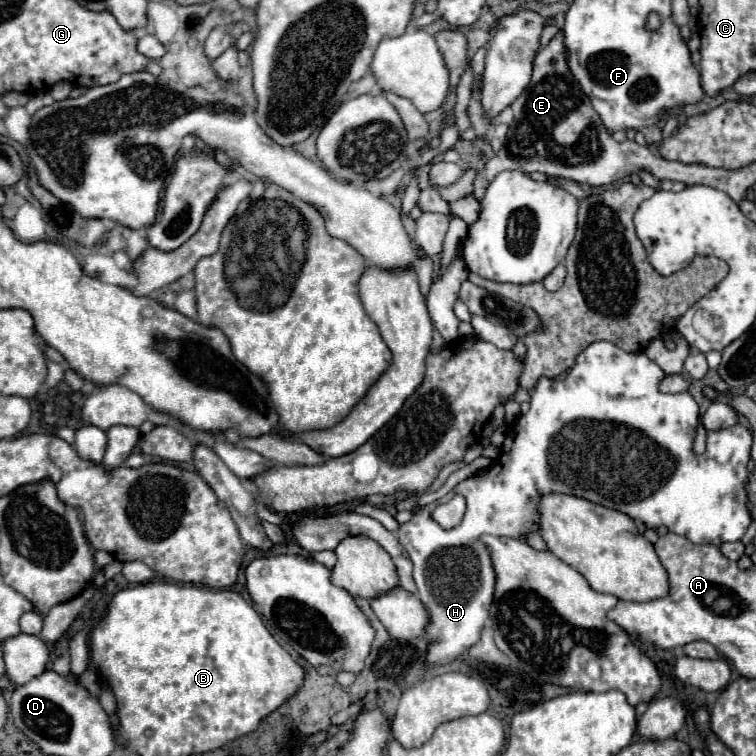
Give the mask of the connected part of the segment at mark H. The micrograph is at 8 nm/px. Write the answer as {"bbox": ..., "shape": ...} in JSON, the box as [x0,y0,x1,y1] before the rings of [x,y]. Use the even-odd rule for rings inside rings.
{"bbox":[397,342,751,666],"shape":[[[595,342],[587,346],[579,356],[575,366],[565,378],[549,379],[541,377],[531,396],[531,408],[523,414],[517,424],[507,432],[501,446],[501,456],[487,470],[487,474],[475,474],[461,484],[457,484],[441,500],[427,504],[421,514],[415,514],[407,524],[399,526],[397,538],[407,550],[413,562],[413,580],[419,592],[419,600],[429,612],[429,624],[425,628],[427,638],[427,666],[443,666],[459,658],[465,650],[477,644],[483,630],[483,622],[489,616],[489,606],[493,602],[495,572],[491,570],[491,558],[487,548],[479,542],[483,534],[523,538],[527,530],[537,530],[535,526],[535,498],[539,494],[561,492],[587,498],[595,504],[621,510],[623,514],[641,520],[647,528],[665,526],[669,532],[689,538],[693,544],[723,544],[741,540],[751,516],[747,512],[747,464],[751,460],[751,432],[737,424],[711,432],[711,448],[707,454],[717,454],[717,462],[707,464],[707,478],[697,478],[699,456],[693,452],[693,442],[697,434],[697,402],[689,392],[663,394],[659,392],[659,382],[663,370],[651,362],[643,352],[627,354],[611,342]],[[455,494],[465,496],[467,512],[459,526],[451,530],[439,528],[431,518],[431,512],[441,502],[449,502]]]}

